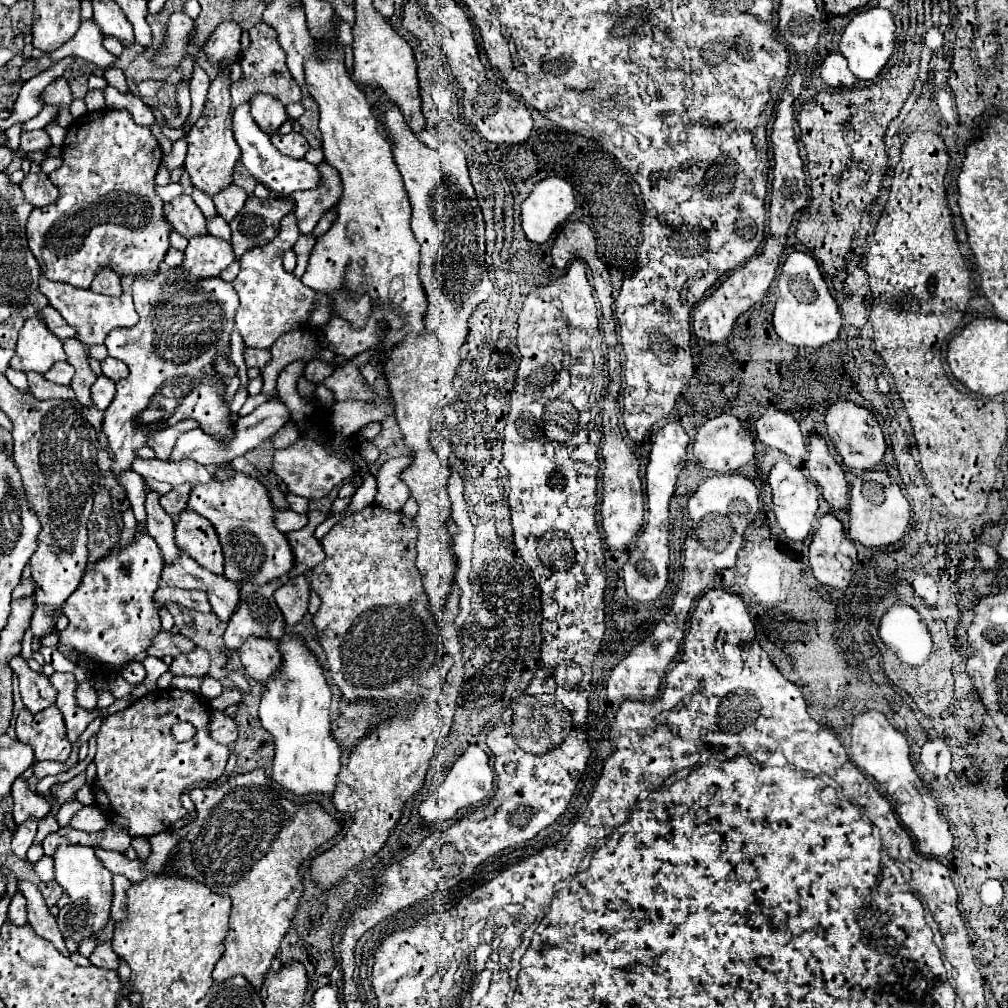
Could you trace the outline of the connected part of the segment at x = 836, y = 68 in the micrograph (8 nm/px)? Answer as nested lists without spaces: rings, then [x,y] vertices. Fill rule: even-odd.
[[[840,52],[826,56],[826,60],[822,62],[820,76],[826,84],[836,86],[836,88],[852,88],[858,82],[858,78],[850,72],[850,68]]]

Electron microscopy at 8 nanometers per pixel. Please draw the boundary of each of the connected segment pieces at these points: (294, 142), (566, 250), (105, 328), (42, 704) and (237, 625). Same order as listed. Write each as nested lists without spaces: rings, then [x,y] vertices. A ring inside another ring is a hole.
[[[290,132],[290,134],[286,134],[286,136],[274,134],[274,136],[272,136],[272,144],[274,144],[282,154],[286,154],[286,156],[290,156],[290,158],[304,158],[306,150],[310,148],[308,142],[306,142],[306,138],[304,138],[302,134],[298,134],[298,132]]]
[[[580,220],[566,222],[560,228],[560,232],[554,240],[554,246],[552,246],[552,258],[560,270],[566,270],[568,266],[572,266],[578,260],[582,264],[586,262],[586,274],[591,286],[593,286],[592,272],[600,270],[600,274],[606,272],[606,276],[610,276],[607,266],[602,262],[602,256],[598,256],[598,238],[594,236],[592,228]]]
[[[40,276],[40,292],[48,298],[50,306],[56,308],[72,328],[76,328],[76,338],[84,344],[104,344],[106,336],[114,328],[130,328],[138,322],[130,292],[124,292],[122,296],[104,296],[64,282],[50,282],[46,276]]]
[[[14,656],[10,660],[10,668],[20,680],[22,702],[30,712],[40,712],[56,702],[56,690],[48,682],[48,676],[30,670],[22,656]]]
[[[288,576],[282,578],[274,578],[266,584],[250,584],[250,582],[238,582],[238,590],[240,590],[240,602],[238,608],[234,610],[234,616],[230,616],[228,628],[224,632],[224,642],[228,648],[238,650],[240,644],[248,638],[248,636],[262,636],[262,638],[272,638],[272,640],[280,640],[284,634],[284,620],[282,620],[282,612],[278,610],[272,594],[278,586],[282,586],[288,580]]]

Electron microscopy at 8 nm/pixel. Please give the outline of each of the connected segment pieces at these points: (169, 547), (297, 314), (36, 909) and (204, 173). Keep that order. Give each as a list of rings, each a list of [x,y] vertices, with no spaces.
[[[150,490],[146,496],[146,534],[150,534],[162,550],[164,566],[178,560],[178,546],[174,542],[174,520],[158,504],[158,492]]]
[[[294,212],[286,214],[280,226],[278,236],[266,244],[248,250],[240,258],[240,274],[232,282],[234,290],[240,296],[240,308],[236,312],[236,328],[244,338],[246,346],[252,348],[270,348],[282,334],[310,328],[312,310],[316,308],[316,292],[302,284],[292,272],[282,268],[282,256],[294,248],[296,240],[302,236],[298,232],[298,218]]]
[[[18,881],[17,886],[27,900],[28,922],[32,924],[36,934],[50,940],[64,956],[68,956],[62,934],[56,926],[56,918],[51,915],[41,892],[30,882]]]
[[[226,62],[220,64],[220,72],[210,84],[204,114],[198,118],[194,128],[188,134],[188,154],[184,162],[184,170],[190,174],[190,180],[194,186],[202,188],[210,196],[214,196],[220,188],[228,186],[232,182],[234,164],[240,158],[238,144],[234,144],[234,132],[230,124],[232,116],[232,100],[230,100],[230,66]]]

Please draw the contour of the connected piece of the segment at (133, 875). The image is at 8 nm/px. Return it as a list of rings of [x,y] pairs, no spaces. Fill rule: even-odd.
[[[260,768],[258,772],[234,774],[218,788],[204,788],[204,790],[190,792],[192,802],[198,806],[198,818],[190,826],[186,826],[174,834],[162,832],[162,834],[150,836],[152,854],[148,858],[148,864],[140,864],[140,860],[128,860],[124,854],[110,852],[100,846],[94,848],[98,860],[104,864],[104,868],[108,868],[112,874],[126,876],[132,882],[140,882],[148,872],[158,872],[158,868],[162,870],[164,864],[168,864],[168,856],[178,848],[180,850],[178,860],[176,860],[178,872],[206,884],[208,888],[212,888],[218,894],[228,894],[232,898],[230,932],[224,938],[223,956],[218,960],[218,964],[212,972],[214,980],[226,980],[236,974],[242,974],[248,978],[248,982],[252,986],[256,986],[256,988],[262,986],[264,976],[270,968],[270,962],[272,962],[286,930],[290,928],[296,906],[304,892],[304,884],[300,878],[302,862],[318,846],[322,846],[324,842],[334,838],[342,828],[342,822],[336,820],[334,816],[330,816],[318,802],[294,804],[284,794],[286,792],[282,786],[270,782],[264,768]]]

